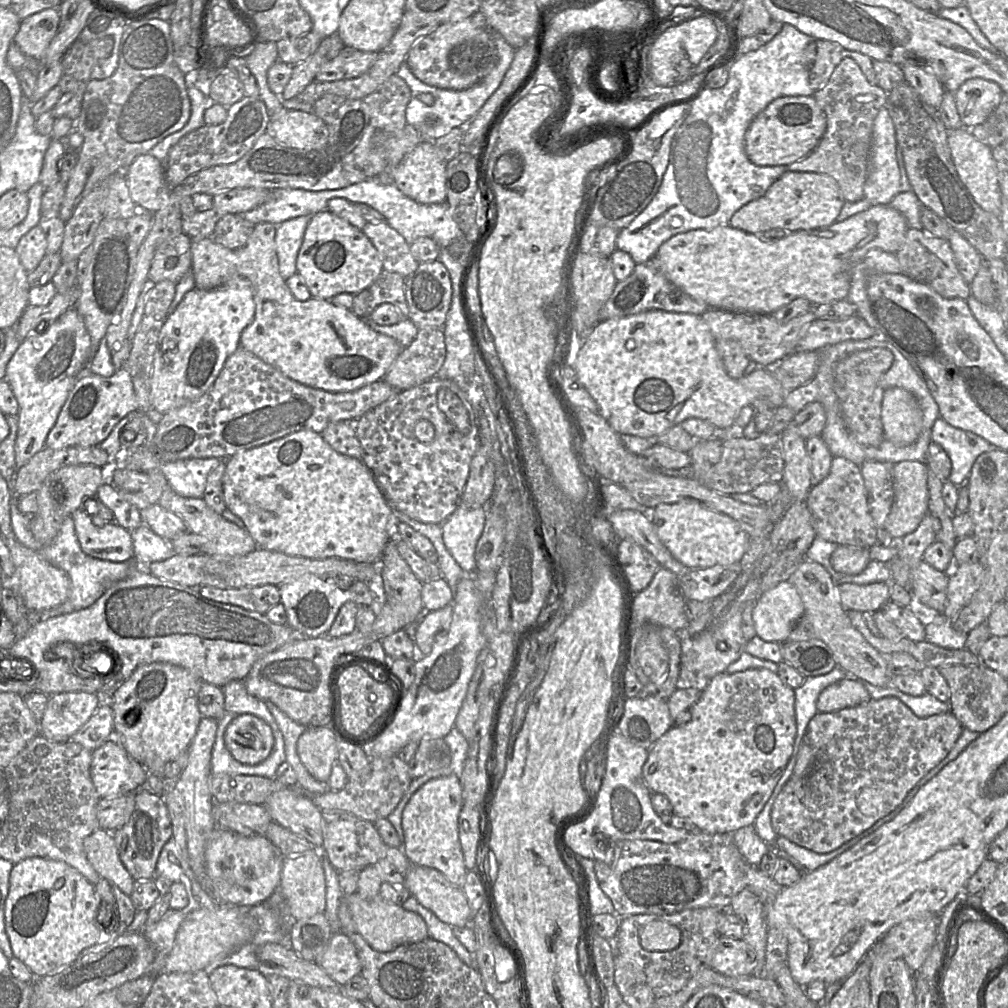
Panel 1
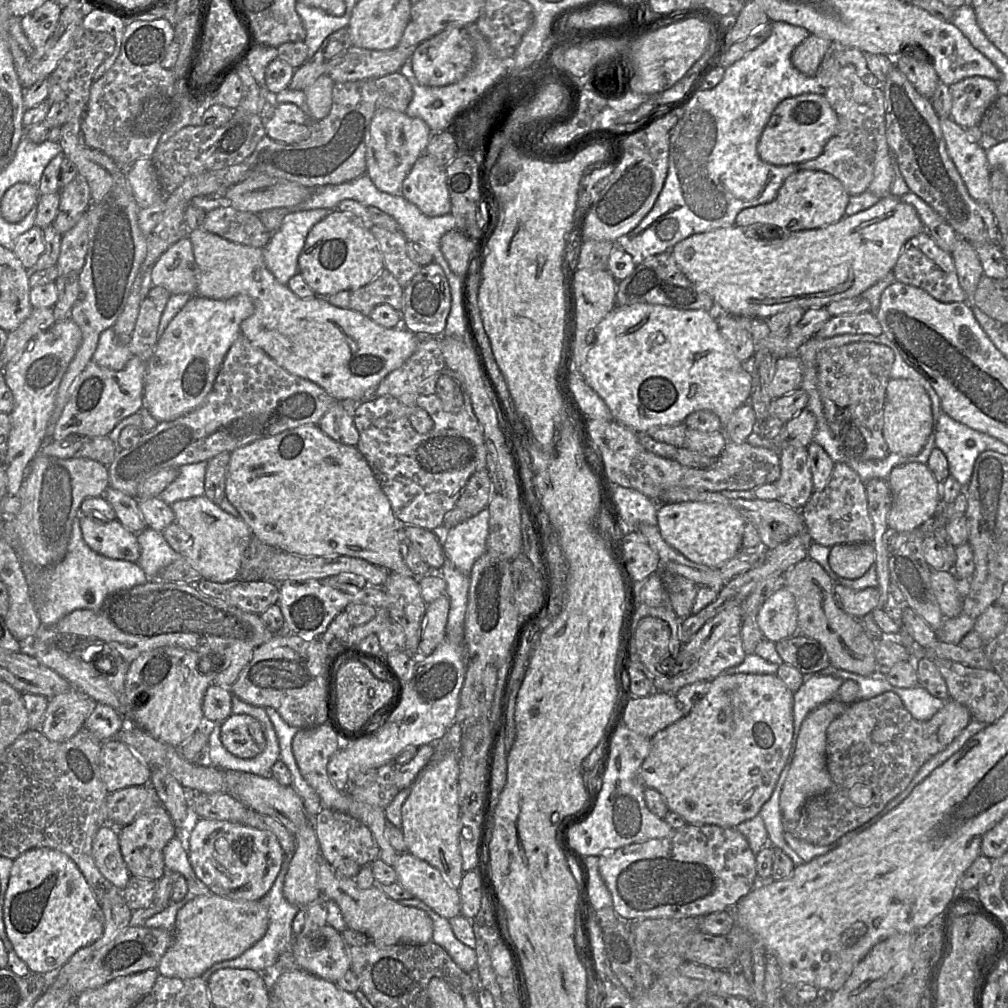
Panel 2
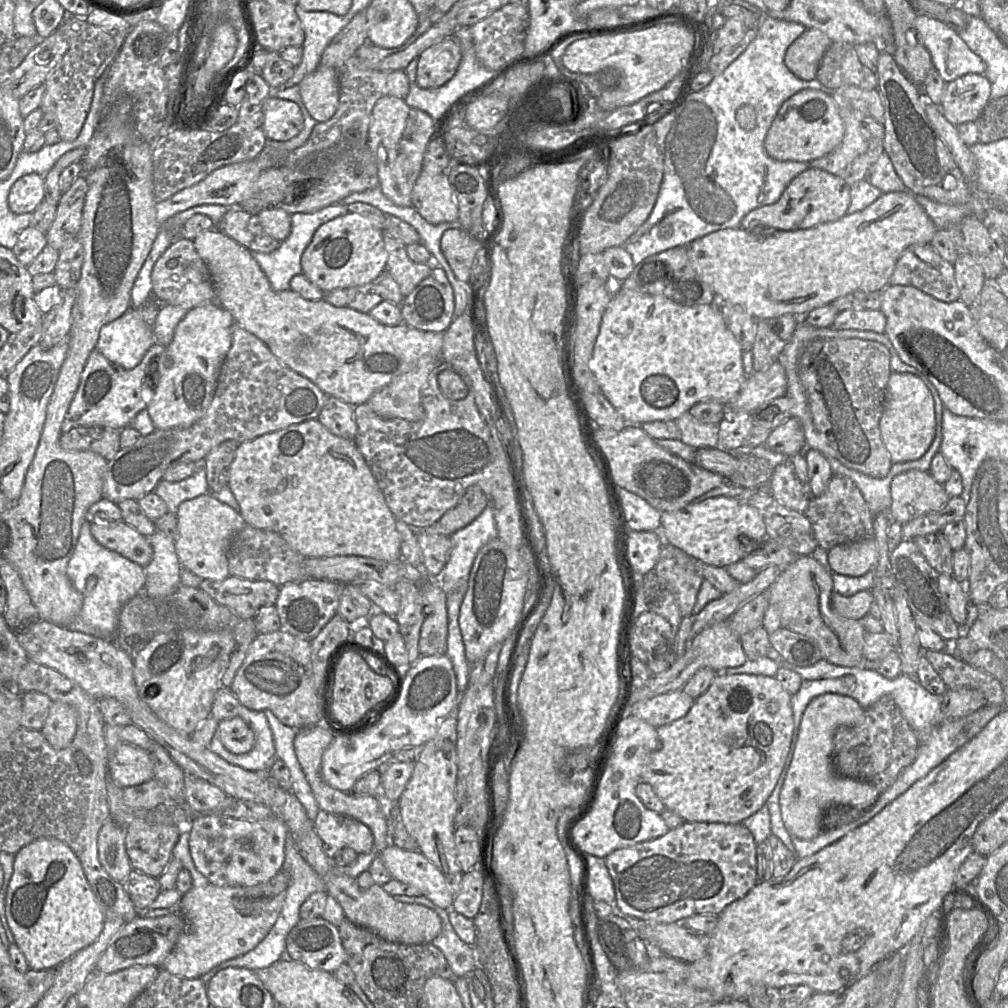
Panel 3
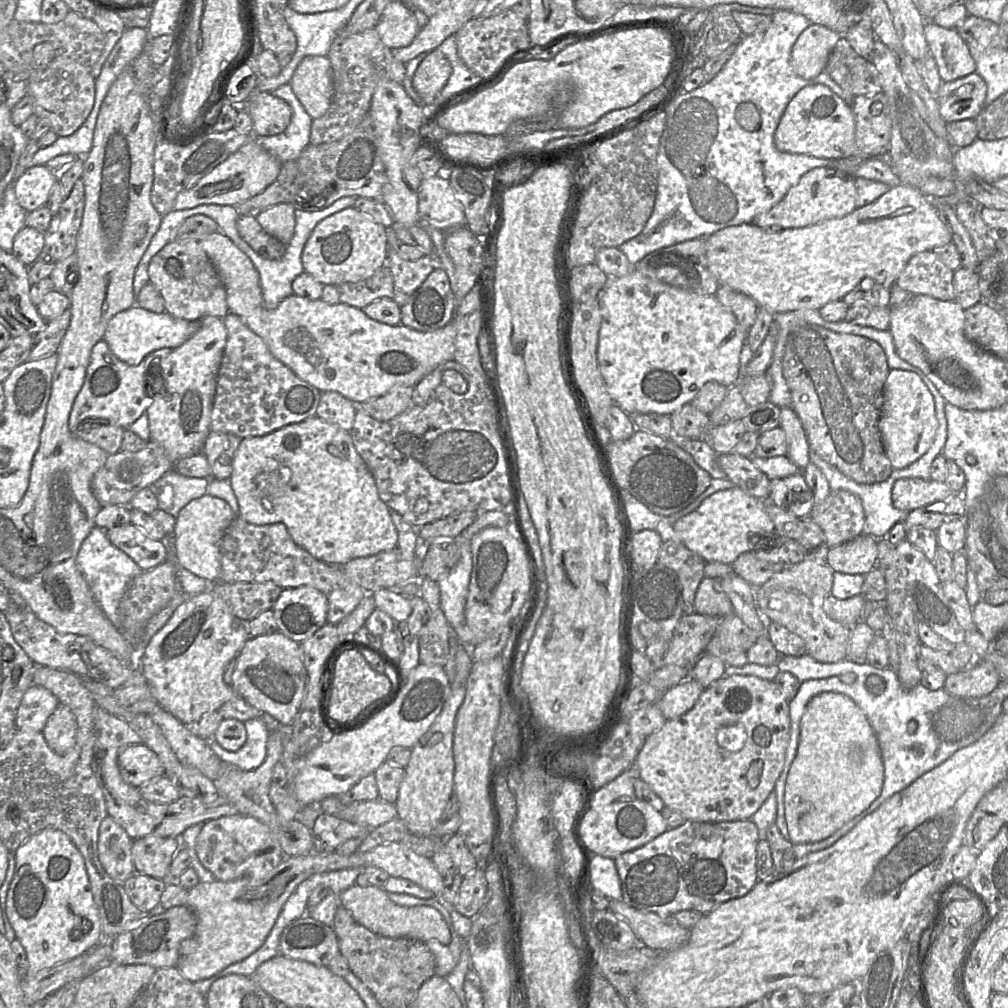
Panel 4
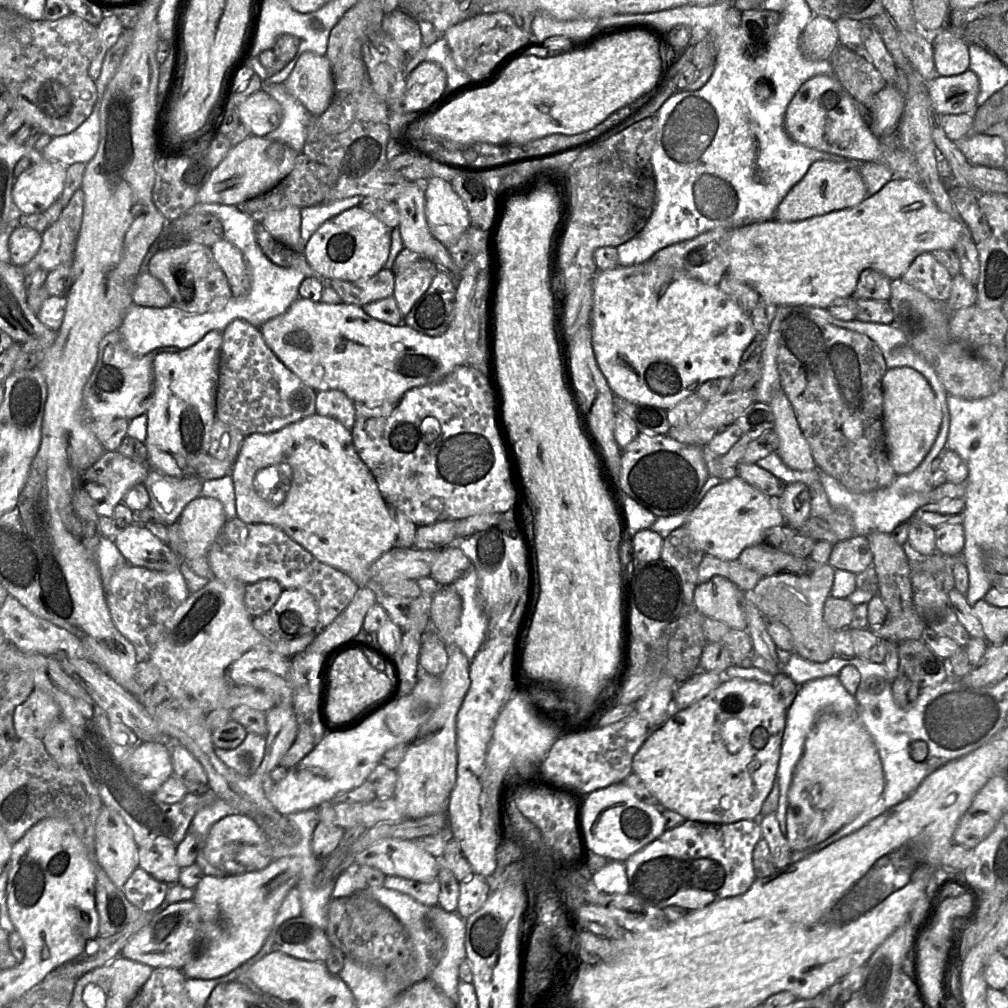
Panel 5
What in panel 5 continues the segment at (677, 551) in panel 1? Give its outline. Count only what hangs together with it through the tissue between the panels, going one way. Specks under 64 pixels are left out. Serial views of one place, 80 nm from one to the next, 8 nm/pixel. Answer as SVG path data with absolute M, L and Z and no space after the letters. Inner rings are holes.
M735 474L707 493L685 526L705 555L732 561L737 560L744 549L762 543L766 531L784 524L784 516L774 499Z

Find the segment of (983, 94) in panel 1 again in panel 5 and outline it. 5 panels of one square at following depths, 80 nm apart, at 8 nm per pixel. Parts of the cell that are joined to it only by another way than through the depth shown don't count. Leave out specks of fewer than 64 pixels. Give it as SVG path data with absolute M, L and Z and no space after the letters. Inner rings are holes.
M967 70L955 76L936 76L927 83L932 110L936 115L973 114L977 108L979 79Z

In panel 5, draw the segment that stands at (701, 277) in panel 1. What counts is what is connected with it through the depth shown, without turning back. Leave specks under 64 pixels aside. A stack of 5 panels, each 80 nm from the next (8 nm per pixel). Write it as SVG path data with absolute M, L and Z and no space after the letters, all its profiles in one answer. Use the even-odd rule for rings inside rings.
M892 179L885 184L877 193L867 196L858 205L842 210L833 211L821 216L814 216L802 221L796 222L780 222L774 219L756 222L749 225L730 229L729 240L729 265L727 273L752 286L760 295L760 297L775 304L776 306L794 305L794 306L816 306L820 308L828 308L833 300L837 298L849 298L852 296L860 274L865 269L873 269L886 275L890 280L901 278L909 268L913 260L922 253L931 253L938 249L953 250L963 230L964 223L951 218L947 213L938 209L934 203L930 193L921 184L912 180Z

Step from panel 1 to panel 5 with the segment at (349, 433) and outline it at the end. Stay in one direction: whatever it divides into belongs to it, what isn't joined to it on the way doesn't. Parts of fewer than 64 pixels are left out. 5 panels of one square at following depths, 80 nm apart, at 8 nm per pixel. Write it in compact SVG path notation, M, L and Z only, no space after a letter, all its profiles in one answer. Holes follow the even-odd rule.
M340 390L318 391L316 413L334 418L350 430L356 421L354 402Z

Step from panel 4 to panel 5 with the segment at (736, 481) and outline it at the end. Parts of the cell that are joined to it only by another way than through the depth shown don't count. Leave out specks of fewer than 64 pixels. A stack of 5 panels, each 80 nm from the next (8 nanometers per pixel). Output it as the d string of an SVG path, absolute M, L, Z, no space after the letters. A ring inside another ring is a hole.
M740 462L734 473L745 482L760 490L772 499L778 499L787 483L755 464Z

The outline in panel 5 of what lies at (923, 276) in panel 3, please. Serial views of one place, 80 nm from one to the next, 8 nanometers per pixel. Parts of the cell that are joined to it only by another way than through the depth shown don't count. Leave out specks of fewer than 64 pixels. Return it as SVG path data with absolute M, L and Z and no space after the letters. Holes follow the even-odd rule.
M932 253L918 255L901 279L938 302L945 303L950 297L952 276Z

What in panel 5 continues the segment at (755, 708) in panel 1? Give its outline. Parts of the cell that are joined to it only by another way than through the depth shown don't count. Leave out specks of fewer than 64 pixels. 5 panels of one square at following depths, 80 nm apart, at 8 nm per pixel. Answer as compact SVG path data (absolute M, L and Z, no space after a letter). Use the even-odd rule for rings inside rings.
M724 678L717 688L685 709L672 710L663 725L652 733L635 753L632 771L648 787L658 800L661 809L669 809L682 815L686 820L705 823L731 824L740 820L758 820L762 805L770 793L777 776L782 739L786 725L787 708L779 701L771 684L743 678Z

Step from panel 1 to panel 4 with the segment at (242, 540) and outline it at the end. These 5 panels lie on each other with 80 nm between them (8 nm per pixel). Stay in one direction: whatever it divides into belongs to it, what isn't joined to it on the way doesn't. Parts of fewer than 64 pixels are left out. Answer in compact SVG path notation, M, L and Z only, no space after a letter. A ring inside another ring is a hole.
M208 494L184 506L176 517L172 536L172 559L177 566L208 582L218 581L221 574L220 542L235 518L236 514L226 501Z

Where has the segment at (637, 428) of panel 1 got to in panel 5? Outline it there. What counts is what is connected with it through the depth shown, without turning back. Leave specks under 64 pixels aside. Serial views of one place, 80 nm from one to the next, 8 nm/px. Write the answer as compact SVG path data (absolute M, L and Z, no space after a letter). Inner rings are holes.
M652 260L632 266L617 266L611 270L598 271L592 279L592 288L593 305L590 325L592 330L592 348L597 365L612 393L633 403L641 403L668 410L682 399L695 393L705 381L719 377L732 377L741 364L742 353L756 336L751 314L742 310L736 302L719 289L718 285L705 284L698 279L688 276L681 270L656 264Z

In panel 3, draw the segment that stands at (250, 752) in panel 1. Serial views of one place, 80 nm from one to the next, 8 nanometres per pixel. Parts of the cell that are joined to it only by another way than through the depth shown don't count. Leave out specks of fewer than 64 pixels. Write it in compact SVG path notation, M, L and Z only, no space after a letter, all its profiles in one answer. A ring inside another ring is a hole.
M239 715L220 721L218 731L221 743L231 753L245 754L255 745L255 733Z

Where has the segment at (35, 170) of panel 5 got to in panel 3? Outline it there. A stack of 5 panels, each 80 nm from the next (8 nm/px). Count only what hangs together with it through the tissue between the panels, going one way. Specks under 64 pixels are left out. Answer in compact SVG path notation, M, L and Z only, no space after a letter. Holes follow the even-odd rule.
M30 173L20 177L11 187L8 206L15 214L33 213L44 200L44 177Z

